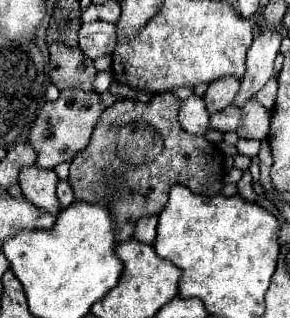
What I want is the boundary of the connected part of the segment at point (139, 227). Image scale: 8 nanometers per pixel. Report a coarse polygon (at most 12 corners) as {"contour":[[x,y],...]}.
{"contour":[[142,217],[134,239],[152,245],[158,217]]}

